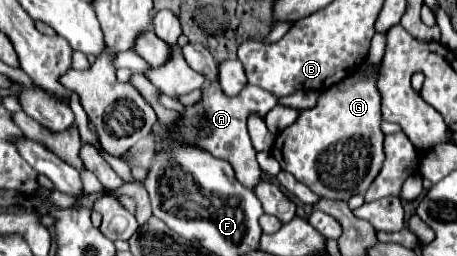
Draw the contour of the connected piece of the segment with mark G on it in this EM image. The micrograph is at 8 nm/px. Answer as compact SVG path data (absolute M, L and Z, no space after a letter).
M371 68L367 72L361 72L359 78L351 76L343 80L343 86L333 86L325 90L317 102L315 108L303 110L299 120L277 134L271 154L281 164L281 168L289 174L293 174L299 182L303 182L307 188L311 188L321 198L329 200L343 200L347 202L355 194L365 194L369 184L379 174L385 154L383 154L383 132L379 128L381 124L381 96L375 86L377 82L377 68Z

